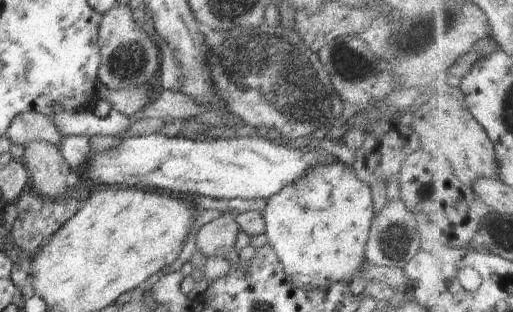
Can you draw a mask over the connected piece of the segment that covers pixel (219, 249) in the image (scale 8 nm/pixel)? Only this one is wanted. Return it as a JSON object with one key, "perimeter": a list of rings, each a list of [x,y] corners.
{"perimeter":[[[222,214],[200,227],[196,235],[196,249],[206,258],[227,259],[234,252],[236,235],[240,230],[235,216]]]}

